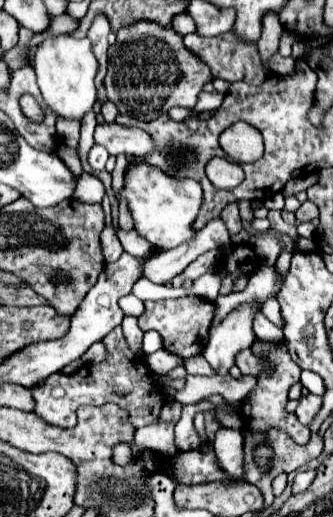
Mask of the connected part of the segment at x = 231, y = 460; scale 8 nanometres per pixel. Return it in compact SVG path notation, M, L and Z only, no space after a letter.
M220 428L216 432L216 440L212 446L216 450L216 458L220 466L230 474L230 478L242 480L242 460L244 460L242 432Z

